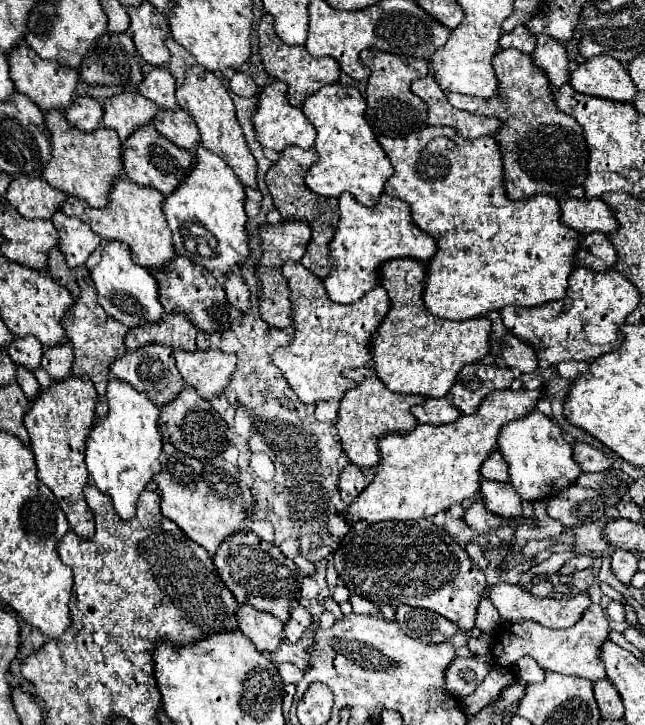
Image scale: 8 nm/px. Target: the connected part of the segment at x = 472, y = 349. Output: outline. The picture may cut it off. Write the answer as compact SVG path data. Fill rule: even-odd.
M388 260L378 268L380 284L390 296L390 310L370 338L370 352L374 370L388 390L442 398L450 392L462 366L478 362L490 352L490 320L480 316L464 322L450 322L430 316L422 302L424 274L424 264L416 260Z

